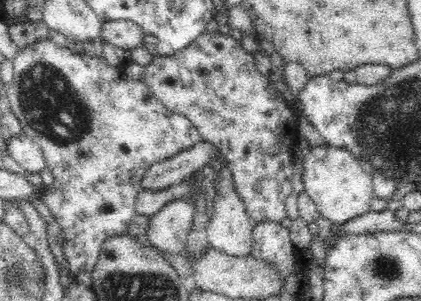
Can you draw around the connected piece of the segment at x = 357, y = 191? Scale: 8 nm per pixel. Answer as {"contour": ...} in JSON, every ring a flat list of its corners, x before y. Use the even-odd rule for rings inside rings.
{"contour":[[316,145,304,153,301,163,303,192,317,205,322,218,334,224,343,224,370,209,371,199,375,196,373,180,350,150]]}

